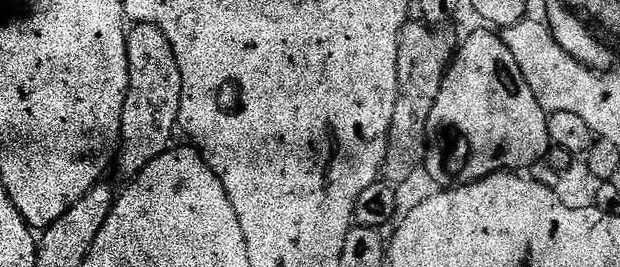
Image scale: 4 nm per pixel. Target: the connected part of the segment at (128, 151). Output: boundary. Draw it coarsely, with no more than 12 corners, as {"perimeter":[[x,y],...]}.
{"perimeter":[[156,24],[127,33],[117,168],[172,147],[183,79]]}

